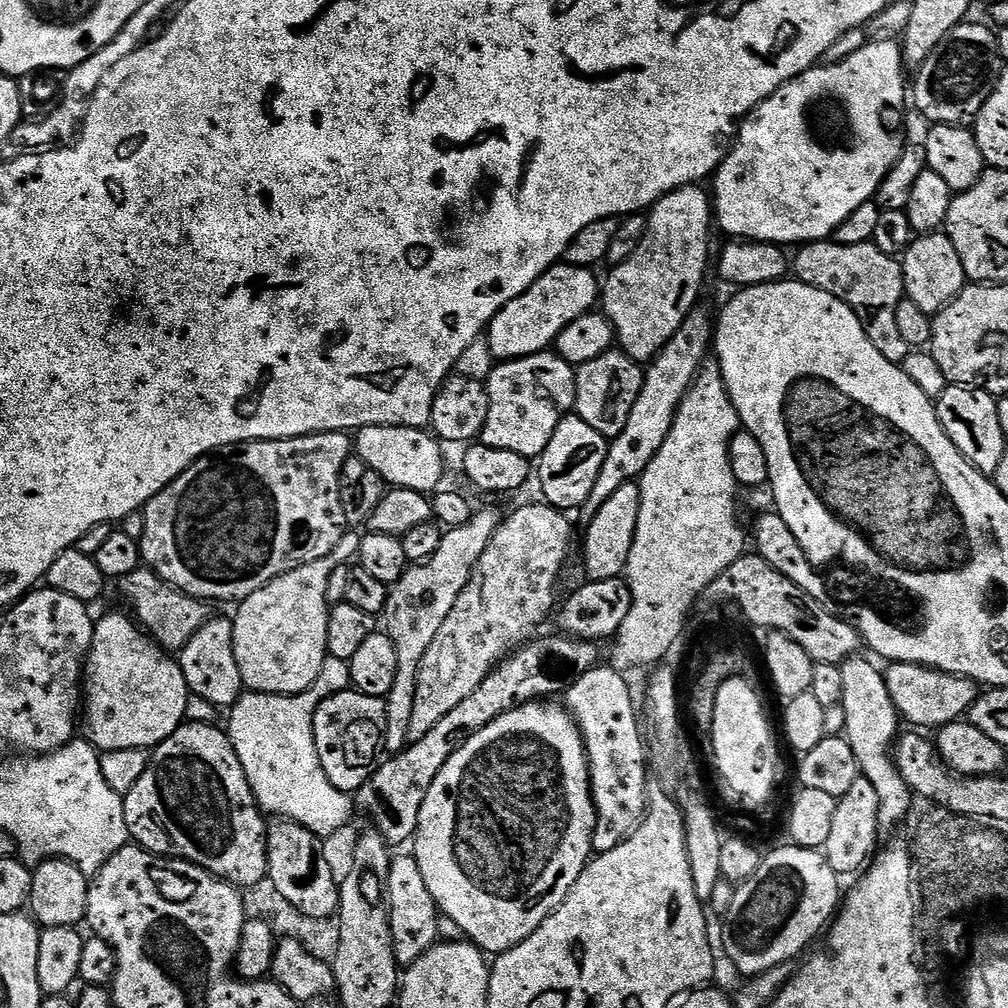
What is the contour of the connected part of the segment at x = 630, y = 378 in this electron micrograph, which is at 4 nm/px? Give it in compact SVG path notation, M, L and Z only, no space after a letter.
M613 350L594 358L594 362L586 362L576 368L576 406L575 415L581 416L598 434L605 438L613 438L621 434L626 426L627 418L630 417L630 410L638 399L639 391L642 390L645 369L637 361L632 360L619 350Z

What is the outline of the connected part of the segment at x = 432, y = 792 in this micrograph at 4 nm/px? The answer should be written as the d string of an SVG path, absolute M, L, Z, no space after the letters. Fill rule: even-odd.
M556 702L522 704L482 726L482 730L466 740L446 762L446 766L442 766L438 778L434 778L426 794L426 802L422 802L422 814L418 814L414 855L418 870L422 870L422 878L426 878L426 887L441 913L454 918L461 933L485 954L505 952L530 938L530 934L534 934L534 930L538 930L546 917L564 901L566 894L570 894L574 882L578 882L582 870L593 855L592 834L596 829L596 807L592 801L592 784L588 780L588 755L584 749L584 740L580 737L580 728L573 720L572 713L559 703L552 703Z

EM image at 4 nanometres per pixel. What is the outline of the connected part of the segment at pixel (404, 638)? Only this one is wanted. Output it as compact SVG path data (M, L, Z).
M496 508L473 511L465 525L449 528L441 535L438 550L434 550L428 560L422 561L421 564L412 564L404 571L402 578L398 578L398 582L389 587L382 613L382 628L390 642L394 642L394 650L398 650L398 675L394 677L394 686L390 686L390 694L384 700L382 748L385 753L402 752L410 743L410 714L414 710L416 679L422 666L422 658L426 658L426 650L430 642L434 642L438 626L442 626L446 614L450 614L454 602L458 602L458 594L462 594L466 582L470 582L472 568L478 558L482 558L486 546L490 544L490 538L498 530L501 519L502 512Z

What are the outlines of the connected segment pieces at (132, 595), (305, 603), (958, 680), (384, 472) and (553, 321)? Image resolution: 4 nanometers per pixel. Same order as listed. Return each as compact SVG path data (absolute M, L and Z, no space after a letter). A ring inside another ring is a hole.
M147 566L134 570L134 574L126 574L126 578L119 580L118 588L124 595L125 602L132 607L131 615L135 623L155 640L159 647L172 654L179 653L180 649L186 646L186 642L190 642L192 635L210 618L209 605L205 601L195 600L185 592L170 587Z
M356 530L345 531L343 538L334 546L330 554L310 562L306 566L298 566L278 578L274 578L266 586L254 590L244 600L239 601L240 608L234 615L234 658L238 658L238 670L242 674L245 689L250 692L265 692L275 696L293 696L309 688L318 678L322 670L322 662L328 657L326 642L326 626L330 605L326 598L326 582L330 582L330 574L341 566L347 565L348 559L355 557L360 550L361 533Z
M892 662L883 669L886 690L894 702L901 721L913 724L913 729L939 730L947 724L957 723L967 717L974 703L982 695L976 681L965 676L955 676L938 668L928 668L914 662Z
M379 424L359 429L354 436L355 455L360 456L366 466L374 469L384 479L385 485L409 488L425 494L435 493L441 487L444 456L440 448L441 441L433 438L423 428L395 428L392 424Z
M557 262L543 272L521 296L507 304L486 329L486 339L493 361L517 360L545 351L574 318L585 316L597 307L602 288L596 284L592 268L576 268Z

